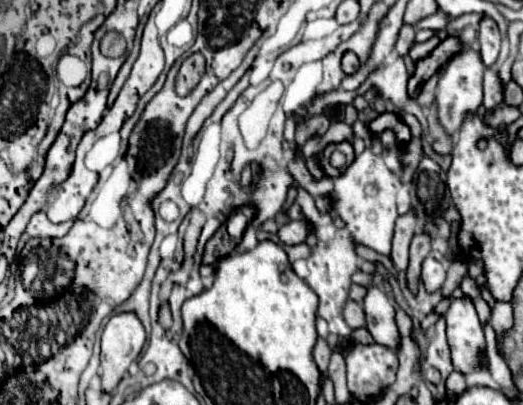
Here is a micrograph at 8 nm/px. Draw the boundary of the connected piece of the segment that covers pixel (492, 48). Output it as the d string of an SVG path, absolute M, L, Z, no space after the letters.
M485 17L479 25L479 41L481 41L481 59L487 67L491 67L497 57L499 57L499 49L501 49L501 33L497 29L497 23L489 17Z

